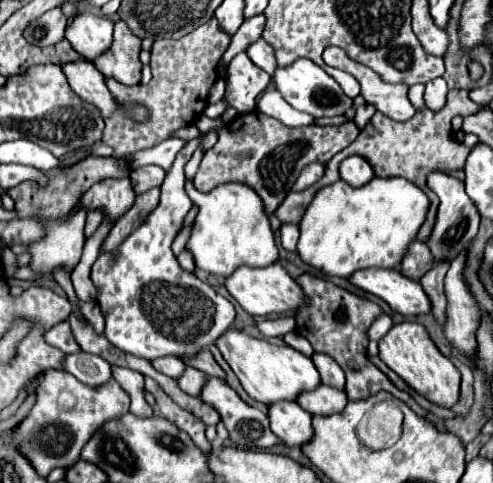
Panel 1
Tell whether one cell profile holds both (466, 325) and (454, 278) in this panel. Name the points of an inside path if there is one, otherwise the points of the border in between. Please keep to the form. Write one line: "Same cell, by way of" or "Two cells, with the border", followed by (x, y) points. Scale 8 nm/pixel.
Same cell, by way of (464, 313)

